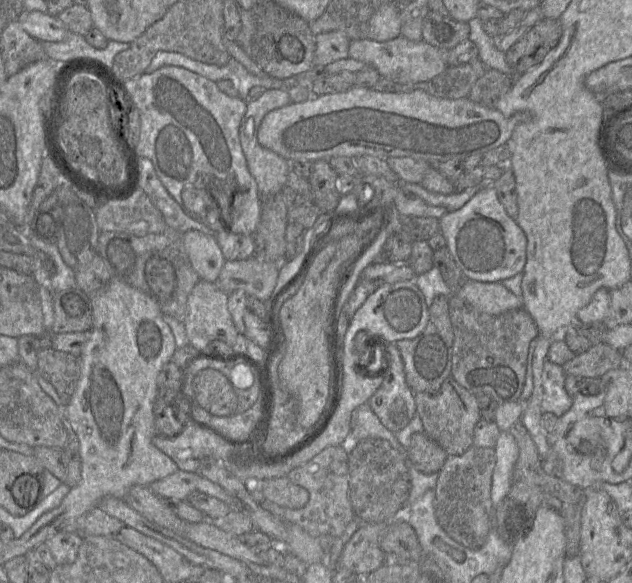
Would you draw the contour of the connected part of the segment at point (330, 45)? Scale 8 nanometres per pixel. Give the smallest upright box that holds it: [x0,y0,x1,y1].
[315,31,351,66]

